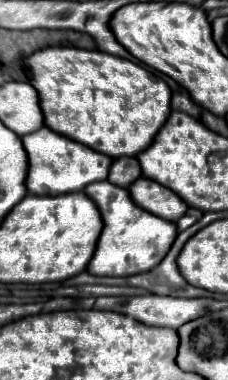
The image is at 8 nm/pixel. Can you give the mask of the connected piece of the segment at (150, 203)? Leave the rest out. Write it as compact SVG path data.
M138 178L136 182L132 182L132 186L128 190L138 206L142 206L144 210L150 210L150 214L158 214L160 218L166 218L170 222L176 222L188 210L186 202L178 194L174 194L170 188L154 182L154 180L148 180L148 178Z

